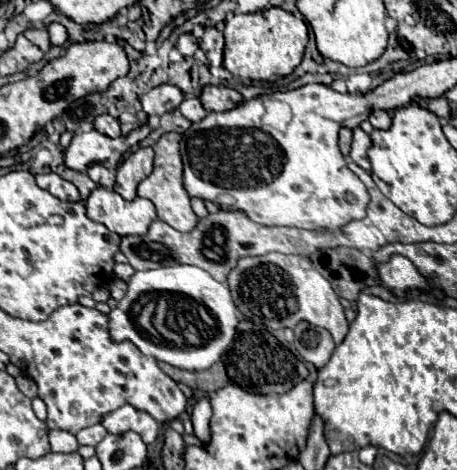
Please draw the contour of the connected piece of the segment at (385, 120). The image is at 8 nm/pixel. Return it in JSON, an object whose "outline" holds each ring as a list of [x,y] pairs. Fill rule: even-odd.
{"outline":[[[375,110],[369,118],[371,126],[373,128],[379,128],[379,130],[389,130],[391,128],[391,114],[385,112],[385,110]]]}

